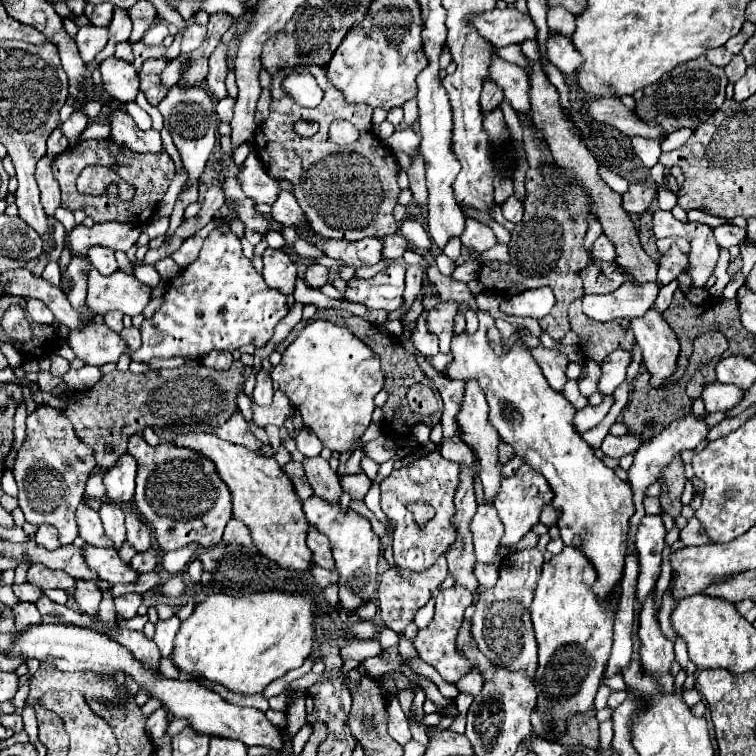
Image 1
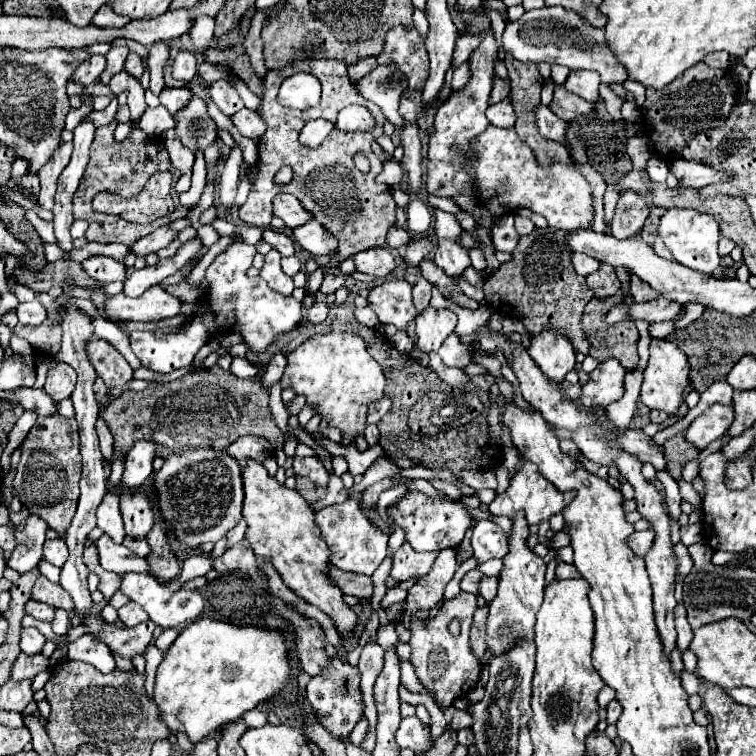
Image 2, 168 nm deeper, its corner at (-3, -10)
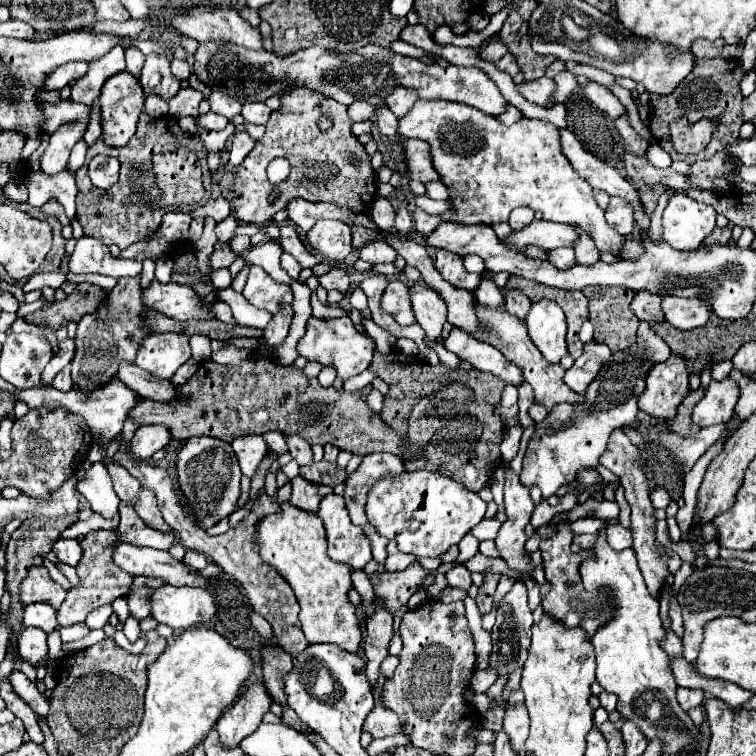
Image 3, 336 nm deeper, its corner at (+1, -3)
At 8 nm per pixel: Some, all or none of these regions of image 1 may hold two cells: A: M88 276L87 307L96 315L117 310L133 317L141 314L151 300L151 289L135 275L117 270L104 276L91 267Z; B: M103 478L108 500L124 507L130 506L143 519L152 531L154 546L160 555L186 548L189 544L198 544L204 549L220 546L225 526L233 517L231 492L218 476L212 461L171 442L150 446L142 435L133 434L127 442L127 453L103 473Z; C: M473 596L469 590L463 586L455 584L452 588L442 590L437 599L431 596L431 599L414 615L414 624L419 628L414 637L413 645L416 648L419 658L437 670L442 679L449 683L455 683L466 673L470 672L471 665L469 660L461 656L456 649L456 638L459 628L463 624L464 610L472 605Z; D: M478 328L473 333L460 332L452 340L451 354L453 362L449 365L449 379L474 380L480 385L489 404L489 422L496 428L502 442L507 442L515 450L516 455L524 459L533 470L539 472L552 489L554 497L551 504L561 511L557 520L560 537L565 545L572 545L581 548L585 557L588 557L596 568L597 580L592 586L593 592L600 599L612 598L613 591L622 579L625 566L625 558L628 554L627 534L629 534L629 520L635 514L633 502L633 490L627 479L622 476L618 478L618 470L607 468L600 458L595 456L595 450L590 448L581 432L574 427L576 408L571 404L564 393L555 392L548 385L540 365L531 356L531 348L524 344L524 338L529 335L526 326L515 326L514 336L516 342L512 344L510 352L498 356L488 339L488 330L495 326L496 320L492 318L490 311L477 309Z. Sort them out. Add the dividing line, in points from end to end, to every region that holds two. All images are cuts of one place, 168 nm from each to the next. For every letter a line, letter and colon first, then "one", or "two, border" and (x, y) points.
A: one
B: two, border (127, 452), (136, 462), (134, 494), (129, 503), (130, 505)
C: two, border (436, 599), (431, 620), (419, 629)
D: one

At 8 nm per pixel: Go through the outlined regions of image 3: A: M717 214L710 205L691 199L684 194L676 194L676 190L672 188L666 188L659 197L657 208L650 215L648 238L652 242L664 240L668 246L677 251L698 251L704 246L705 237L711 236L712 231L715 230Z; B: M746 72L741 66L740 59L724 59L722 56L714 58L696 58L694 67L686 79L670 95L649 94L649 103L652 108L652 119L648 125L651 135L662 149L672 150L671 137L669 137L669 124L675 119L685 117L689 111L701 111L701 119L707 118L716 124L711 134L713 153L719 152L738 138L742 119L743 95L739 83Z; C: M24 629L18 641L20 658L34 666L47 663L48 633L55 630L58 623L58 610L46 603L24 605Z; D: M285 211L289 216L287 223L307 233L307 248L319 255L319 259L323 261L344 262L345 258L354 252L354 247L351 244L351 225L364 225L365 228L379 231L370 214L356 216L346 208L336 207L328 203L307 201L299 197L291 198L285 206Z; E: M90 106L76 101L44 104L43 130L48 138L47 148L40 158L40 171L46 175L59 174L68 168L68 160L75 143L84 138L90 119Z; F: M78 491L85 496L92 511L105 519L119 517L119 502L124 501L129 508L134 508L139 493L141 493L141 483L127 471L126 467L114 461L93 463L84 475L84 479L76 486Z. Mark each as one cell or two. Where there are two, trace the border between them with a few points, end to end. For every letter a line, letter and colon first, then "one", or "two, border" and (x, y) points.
A: two, border (675, 194), (666, 202), (661, 214), (662, 239)
B: one
C: two, border (24, 626), (38, 626), (47, 634)
D: two, border (350, 225), (340, 220), (320, 219), (305, 231)
E: two, border (87, 118), (66, 122), (47, 135)
F: two, border (106, 463), (105, 467), (110, 477), (112, 489), (119, 500)

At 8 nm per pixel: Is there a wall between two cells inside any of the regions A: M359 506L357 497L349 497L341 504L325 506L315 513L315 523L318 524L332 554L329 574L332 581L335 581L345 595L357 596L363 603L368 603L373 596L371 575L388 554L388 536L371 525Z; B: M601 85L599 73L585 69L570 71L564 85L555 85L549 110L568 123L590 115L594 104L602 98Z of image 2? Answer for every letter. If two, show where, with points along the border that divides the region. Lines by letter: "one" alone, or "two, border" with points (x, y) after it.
A: two, border (332, 565), (344, 571), (353, 571), (370, 576)
B: two, border (564, 84), (569, 90), (593, 105)

